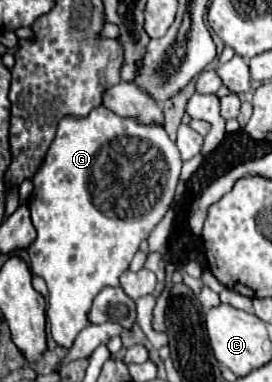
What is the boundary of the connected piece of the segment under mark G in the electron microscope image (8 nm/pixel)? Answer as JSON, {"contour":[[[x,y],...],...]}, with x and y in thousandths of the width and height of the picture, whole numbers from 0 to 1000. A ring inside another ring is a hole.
{"contour":[[[349,280],[313,306],[239,301],[217,317],[165,427],[121,463],[129,495],[107,516],[114,573],[136,599],[136,620],[107,647],[114,709],[173,741],[173,835],[188,851],[188,882],[210,903],[261,914],[290,866],[335,851],[327,809],[349,772],[379,751],[438,746],[438,725],[474,704],[518,631],[548,620],[636,531],[658,453],[665,411],[599,327],[518,327],[504,312],[438,306],[393,280]],[[438,448],[467,458],[467,479],[438,474]]]}

